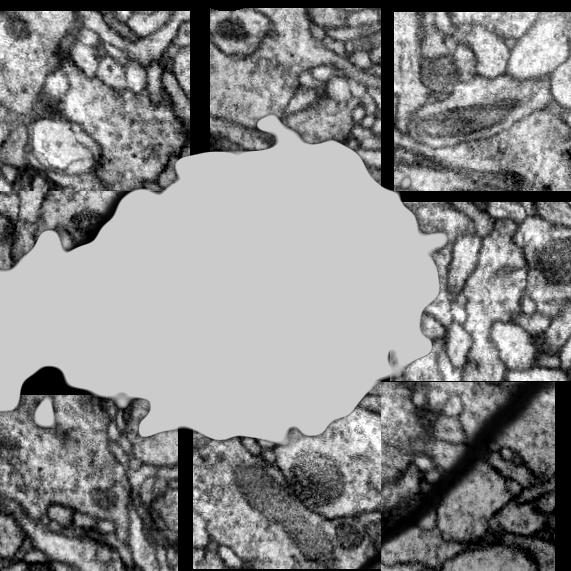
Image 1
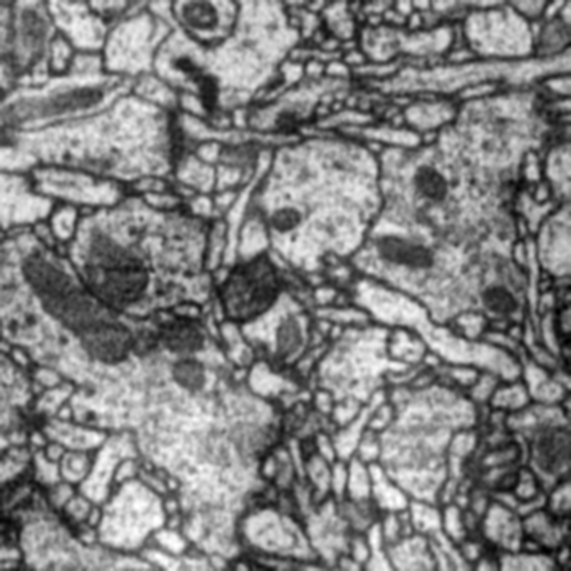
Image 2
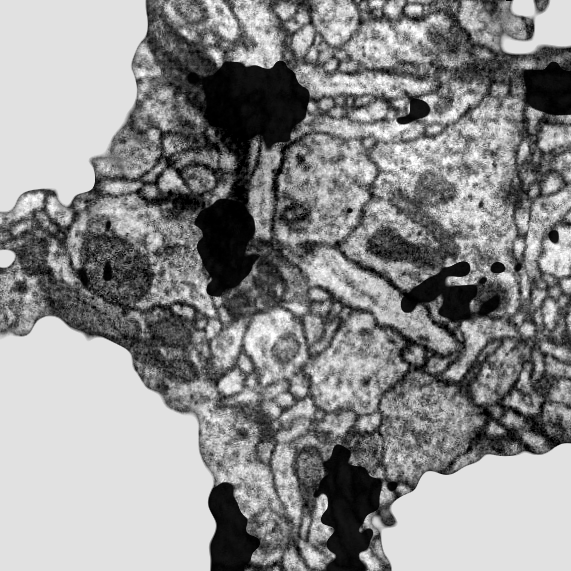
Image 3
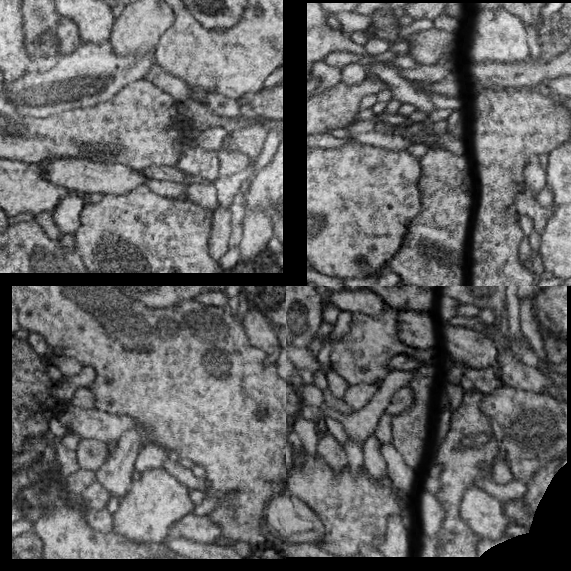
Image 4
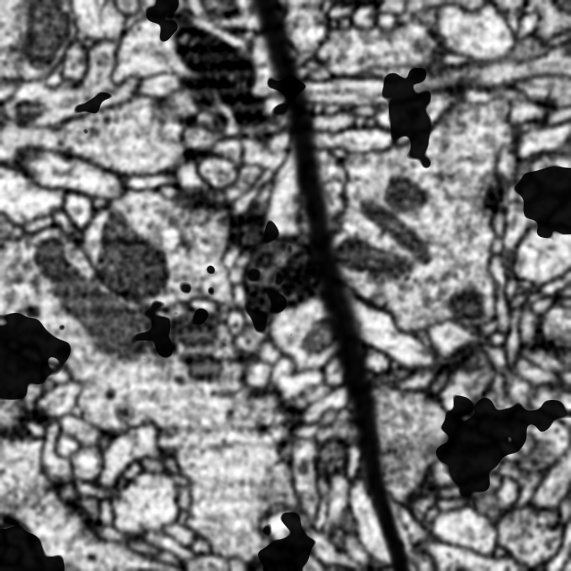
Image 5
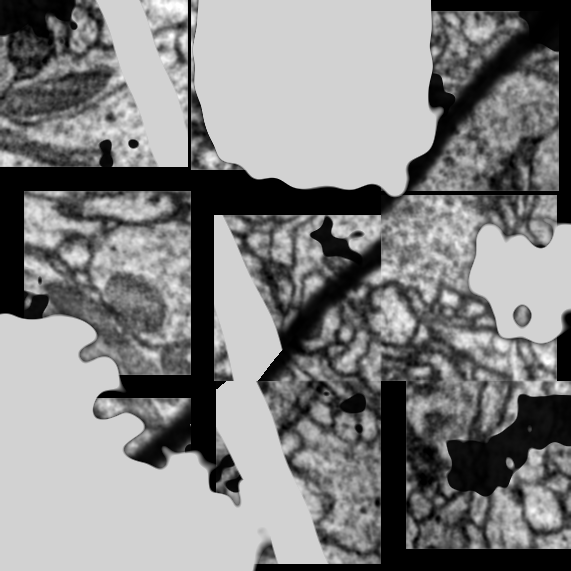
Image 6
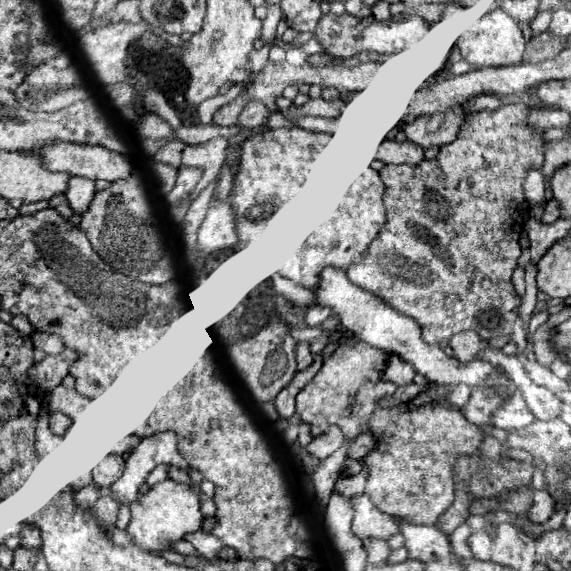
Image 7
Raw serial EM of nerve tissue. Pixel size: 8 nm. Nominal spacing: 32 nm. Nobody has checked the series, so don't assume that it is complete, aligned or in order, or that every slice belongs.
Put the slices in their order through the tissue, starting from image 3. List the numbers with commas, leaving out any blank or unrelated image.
3, 5, 7, 2, 4, 1, 6

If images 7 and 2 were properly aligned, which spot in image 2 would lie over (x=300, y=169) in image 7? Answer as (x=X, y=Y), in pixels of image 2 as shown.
(x=326, y=177)

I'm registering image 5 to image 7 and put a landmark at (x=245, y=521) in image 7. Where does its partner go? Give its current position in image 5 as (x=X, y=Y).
(x=218, y=516)

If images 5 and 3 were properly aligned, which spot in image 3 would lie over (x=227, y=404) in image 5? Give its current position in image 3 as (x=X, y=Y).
(x=207, y=409)

